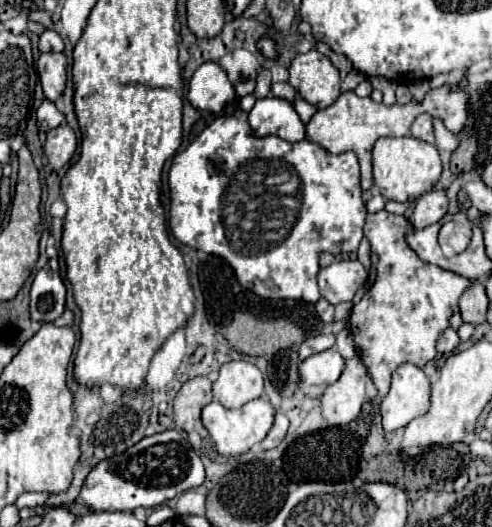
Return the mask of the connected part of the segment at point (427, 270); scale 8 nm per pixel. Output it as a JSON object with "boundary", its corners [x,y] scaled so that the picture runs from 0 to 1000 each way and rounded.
{"boundary":[[[785,398],[748,406],[740,425],[740,448],[772,493],[764,535],[715,584],[711,630],[772,755],[793,740],[793,713],[813,691],[837,687],[862,698],[890,672],[886,645],[911,622],[911,603],[931,592],[935,558],[955,543],[951,528],[858,497],[821,455],[833,436],[837,425],[821,410]]]}

